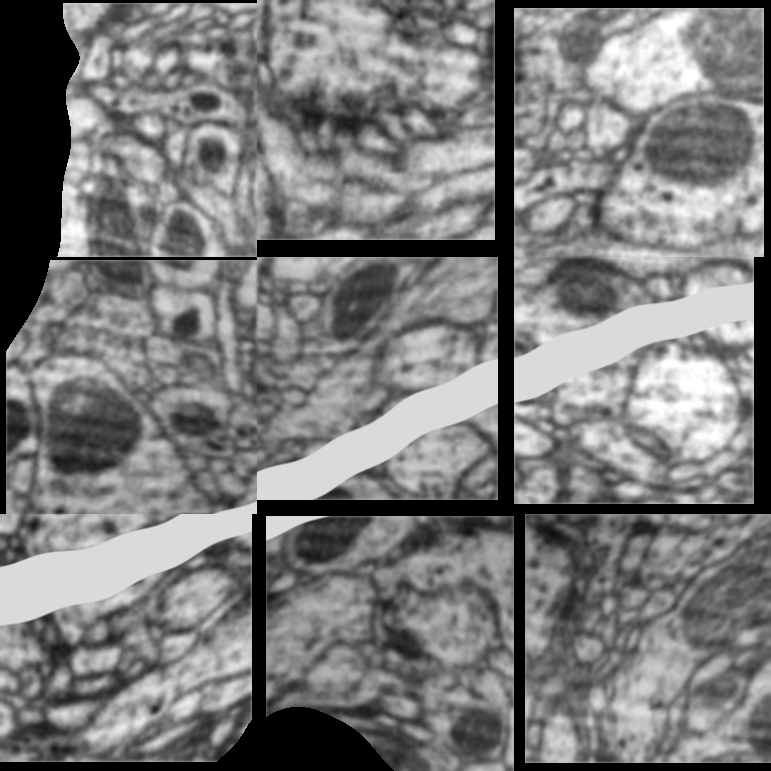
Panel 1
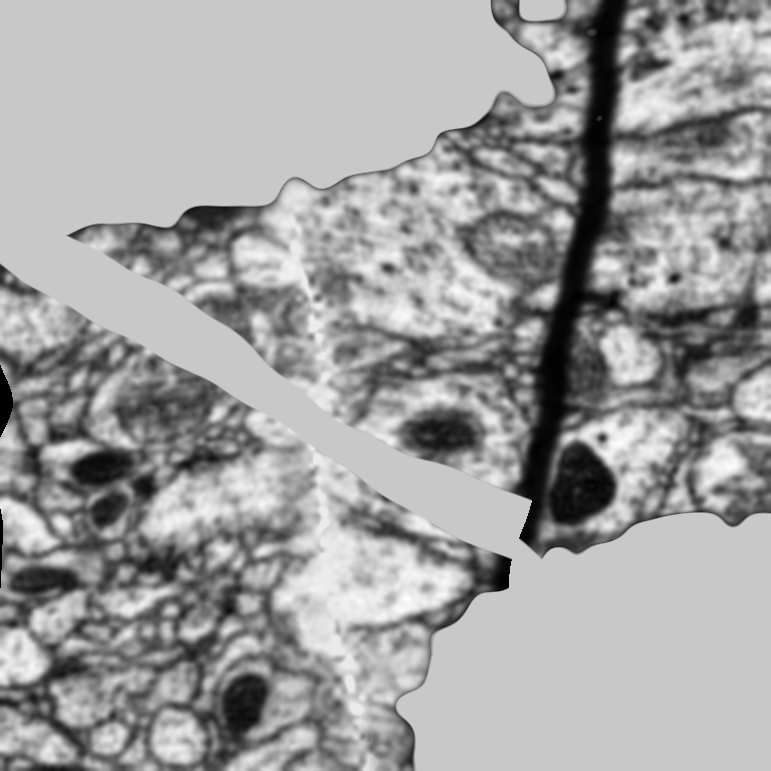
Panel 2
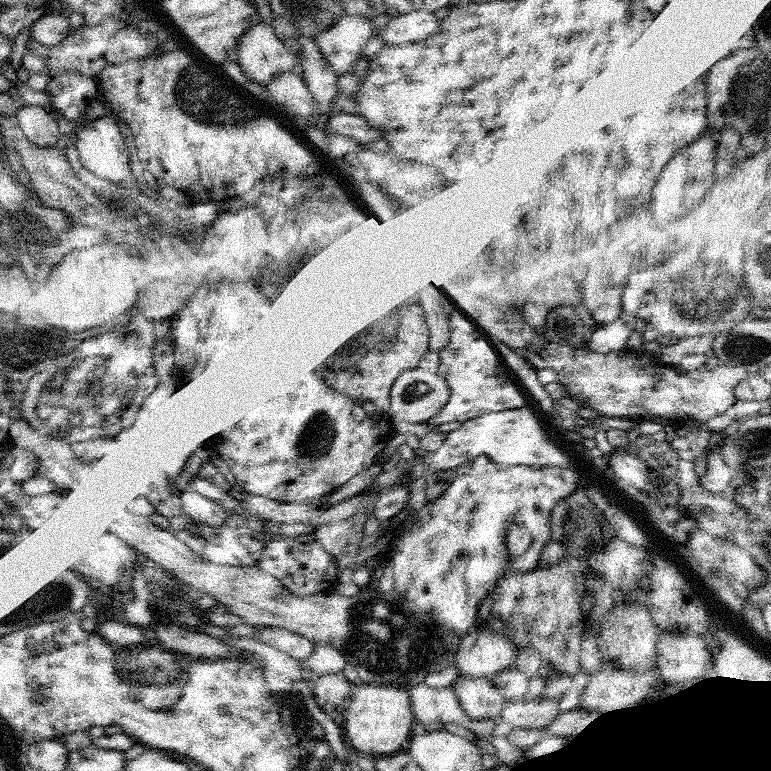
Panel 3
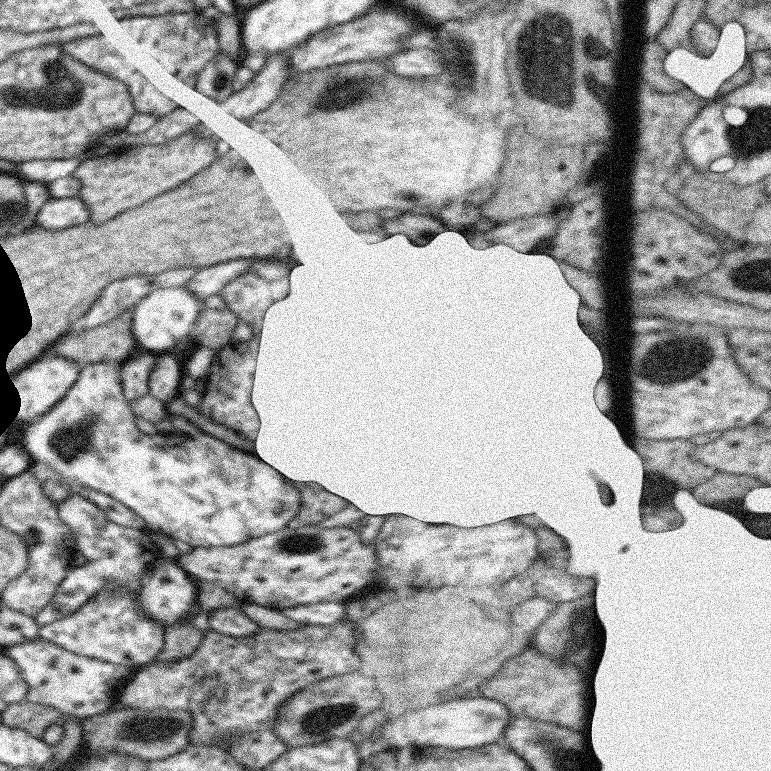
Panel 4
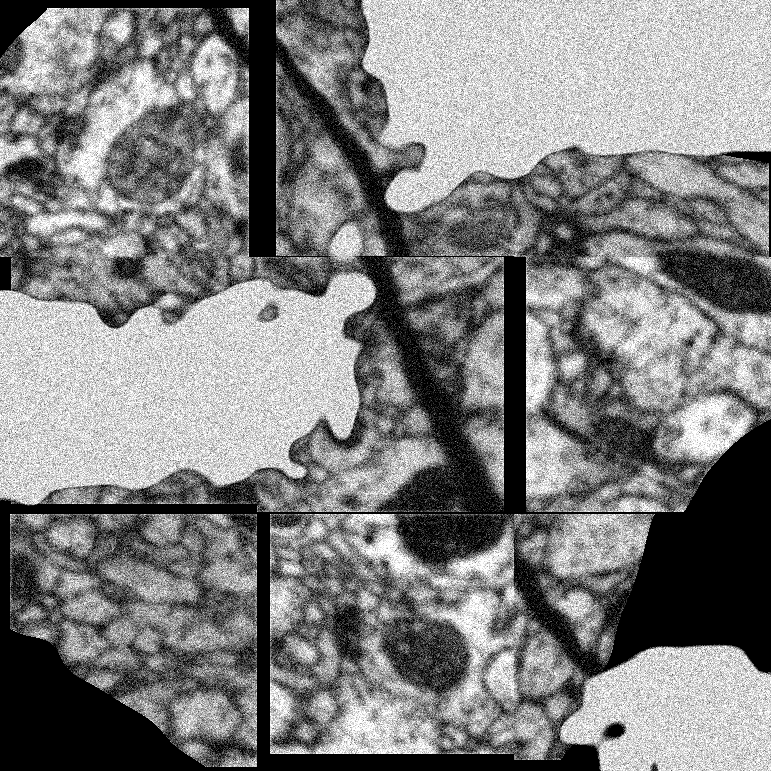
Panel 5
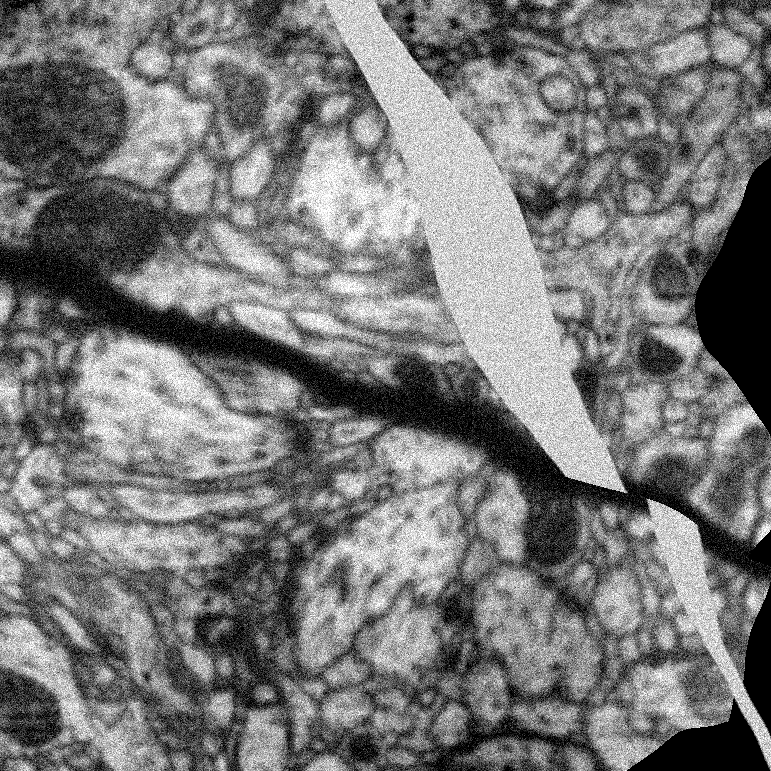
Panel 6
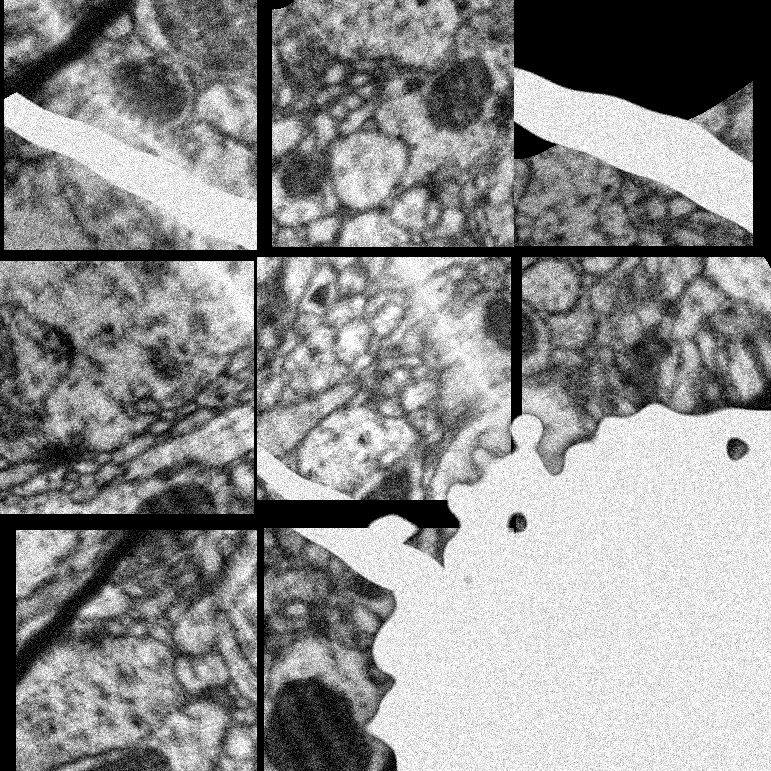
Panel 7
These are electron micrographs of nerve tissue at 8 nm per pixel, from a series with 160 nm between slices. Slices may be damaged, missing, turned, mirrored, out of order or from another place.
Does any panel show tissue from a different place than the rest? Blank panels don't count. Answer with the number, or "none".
4

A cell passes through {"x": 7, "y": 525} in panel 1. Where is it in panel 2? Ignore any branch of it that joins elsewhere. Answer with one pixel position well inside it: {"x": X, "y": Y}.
{"x": 5, "y": 657}

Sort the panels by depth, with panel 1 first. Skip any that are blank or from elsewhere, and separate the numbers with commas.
1, 6, 3, 2, 7, 5

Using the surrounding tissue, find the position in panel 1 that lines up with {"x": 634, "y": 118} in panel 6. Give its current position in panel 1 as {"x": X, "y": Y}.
{"x": 232, "y": 54}

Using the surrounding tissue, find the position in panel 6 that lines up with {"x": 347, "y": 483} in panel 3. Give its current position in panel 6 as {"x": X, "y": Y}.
{"x": 268, "y": 476}

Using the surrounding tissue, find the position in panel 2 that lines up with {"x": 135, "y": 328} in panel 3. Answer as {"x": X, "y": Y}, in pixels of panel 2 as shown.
{"x": 731, "y": 421}

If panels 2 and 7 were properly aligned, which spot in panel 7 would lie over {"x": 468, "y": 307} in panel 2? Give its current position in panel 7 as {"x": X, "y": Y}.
{"x": 12, "y": 265}

